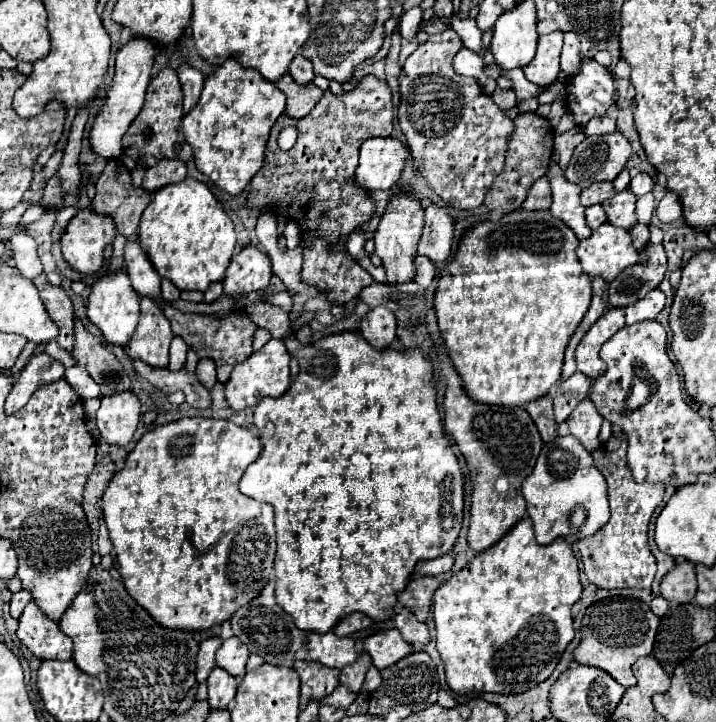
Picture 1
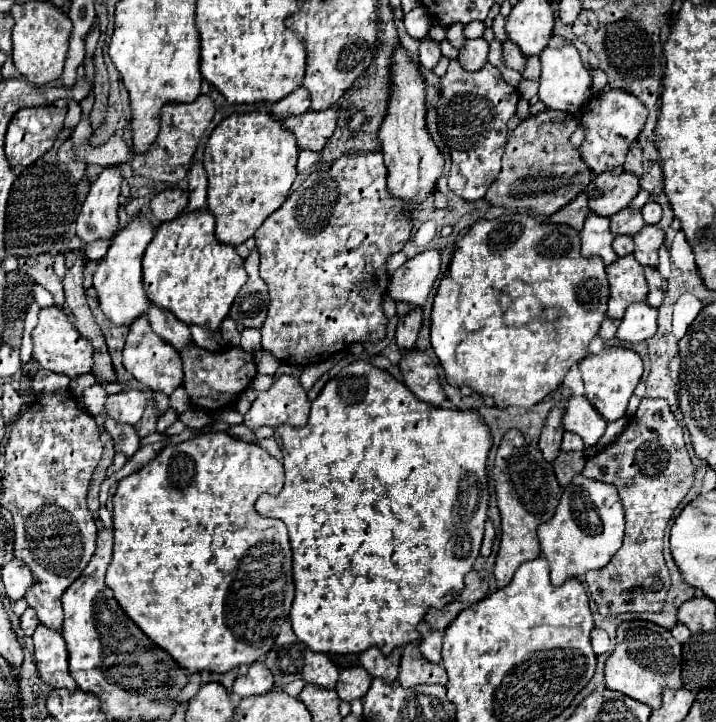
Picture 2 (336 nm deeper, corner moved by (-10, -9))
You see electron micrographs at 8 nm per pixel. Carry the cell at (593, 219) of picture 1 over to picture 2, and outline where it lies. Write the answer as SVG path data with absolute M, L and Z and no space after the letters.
M616 235L612 247L614 247L614 251L616 251L618 255L628 255L628 253L634 251L634 241L632 241L630 235L620 235L620 237Z

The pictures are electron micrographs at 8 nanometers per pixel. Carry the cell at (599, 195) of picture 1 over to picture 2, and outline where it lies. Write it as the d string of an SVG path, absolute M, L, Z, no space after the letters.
M624 207L622 211L618 211L618 215L610 217L610 231L614 231L614 235L634 235L644 227L644 219L640 209L634 207Z

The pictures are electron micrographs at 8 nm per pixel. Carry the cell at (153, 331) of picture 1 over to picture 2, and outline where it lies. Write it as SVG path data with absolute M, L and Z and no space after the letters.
M146 313L142 317L138 317L128 331L126 337L126 345L124 345L124 367L126 371L136 377L140 383L144 383L148 389L152 391L162 391L166 395L172 395L172 391L176 387L182 385L184 379L184 371L182 371L182 359L180 353L170 347L170 343L162 341L152 329L150 323L146 319Z

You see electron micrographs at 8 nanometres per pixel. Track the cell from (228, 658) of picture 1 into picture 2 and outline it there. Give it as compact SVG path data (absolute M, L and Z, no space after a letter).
M252 663L244 673L240 673L234 681L234 695L238 697L250 697L250 695L262 695L270 691L274 685L274 679L264 663Z

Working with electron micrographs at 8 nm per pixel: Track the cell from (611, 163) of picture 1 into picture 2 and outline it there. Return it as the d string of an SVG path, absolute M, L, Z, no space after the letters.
M604 171L602 175L592 175L592 181L586 187L588 205L596 215L610 217L630 205L638 189L640 185L634 173L624 171L622 175L610 175Z

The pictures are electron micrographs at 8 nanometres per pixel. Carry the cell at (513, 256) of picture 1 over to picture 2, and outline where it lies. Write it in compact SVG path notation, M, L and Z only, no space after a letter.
M502 215L498 219L486 221L480 219L472 225L472 229L464 235L462 241L456 243L456 251L452 255L452 263L448 269L448 275L440 281L438 293L434 297L432 307L432 349L436 357L440 359L440 365L446 373L446 381L450 385L470 385L482 395L492 395L500 407L532 407L538 401L542 401L548 393L556 391L566 373L572 369L572 365L578 365L586 353L590 341L598 335L600 323L606 315L606 303L608 303L608 281L604 275L604 261L600 257L582 257L580 255L580 237L578 231L574 231L568 225L554 225L554 223L538 223L530 215Z

